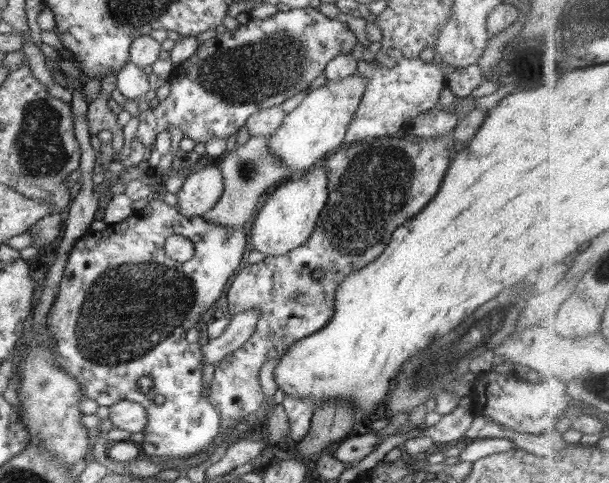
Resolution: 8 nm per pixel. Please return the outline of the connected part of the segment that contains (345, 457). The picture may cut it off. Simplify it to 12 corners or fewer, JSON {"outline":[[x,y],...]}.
{"outline":[[376,431],[336,444],[332,455],[356,463],[383,441]]}

